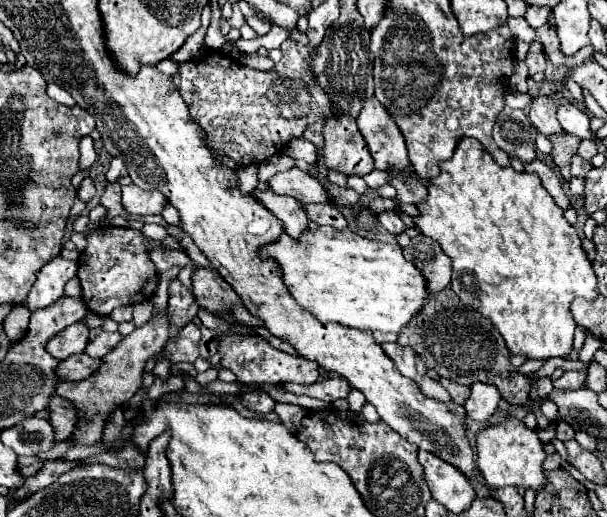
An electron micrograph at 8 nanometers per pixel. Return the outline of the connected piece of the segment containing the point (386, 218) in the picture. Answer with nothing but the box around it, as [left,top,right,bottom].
[378,212,408,234]

